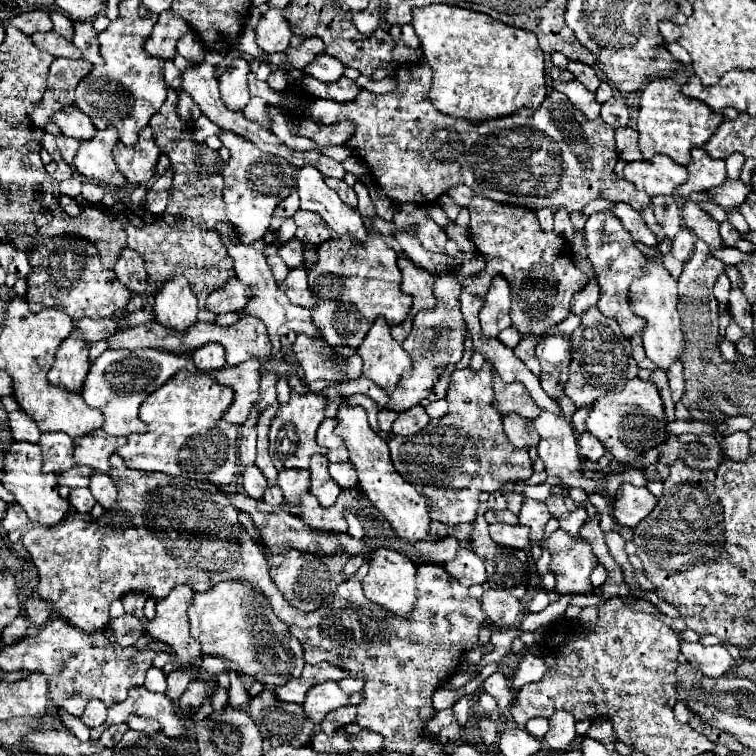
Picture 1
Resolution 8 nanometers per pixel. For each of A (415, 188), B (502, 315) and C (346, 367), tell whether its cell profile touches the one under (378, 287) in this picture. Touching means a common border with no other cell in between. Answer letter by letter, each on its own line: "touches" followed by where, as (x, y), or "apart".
A: apart
B: apart
C: touches (339, 345)

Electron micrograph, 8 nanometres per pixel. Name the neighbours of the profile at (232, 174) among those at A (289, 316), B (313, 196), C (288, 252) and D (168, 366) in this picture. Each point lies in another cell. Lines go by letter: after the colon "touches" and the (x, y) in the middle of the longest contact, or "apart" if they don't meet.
A: touches (244, 243)
B: touches (295, 177)
C: apart
D: apart

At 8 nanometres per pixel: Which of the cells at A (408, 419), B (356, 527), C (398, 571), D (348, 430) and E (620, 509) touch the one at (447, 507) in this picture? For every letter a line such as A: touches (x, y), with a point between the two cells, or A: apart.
A: touches (412, 434)
B: apart
C: apart
D: touches (408, 482)
E: apart

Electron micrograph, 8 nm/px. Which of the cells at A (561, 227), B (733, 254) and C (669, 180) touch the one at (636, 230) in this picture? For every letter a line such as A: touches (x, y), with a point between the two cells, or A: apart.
A: apart
B: apart
C: apart

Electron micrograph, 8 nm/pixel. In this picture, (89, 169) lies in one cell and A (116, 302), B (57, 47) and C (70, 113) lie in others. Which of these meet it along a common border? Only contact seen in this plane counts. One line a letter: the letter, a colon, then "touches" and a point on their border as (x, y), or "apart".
A: apart
B: apart
C: touches (90, 138)

